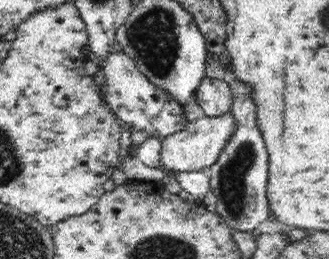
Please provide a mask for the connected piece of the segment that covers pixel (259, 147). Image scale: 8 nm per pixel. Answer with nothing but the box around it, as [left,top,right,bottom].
[206,71,269,233]

